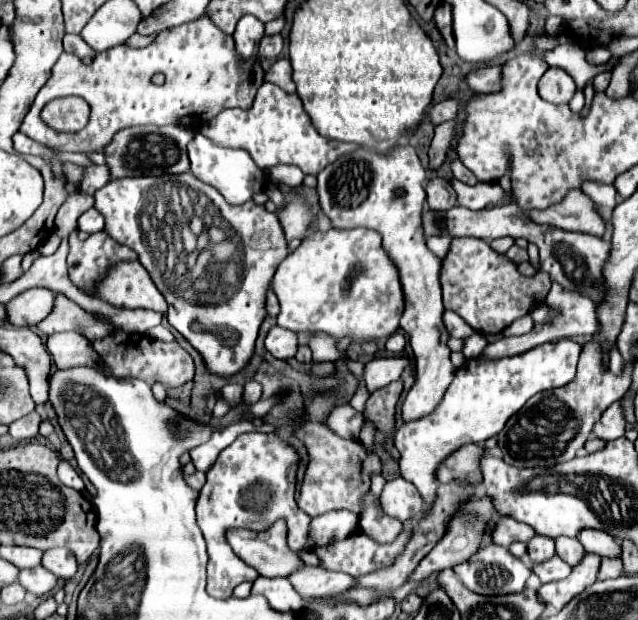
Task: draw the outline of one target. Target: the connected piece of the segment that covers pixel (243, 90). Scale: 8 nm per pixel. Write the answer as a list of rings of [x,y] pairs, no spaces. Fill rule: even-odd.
[[[206,16],[172,30],[160,32],[158,38],[140,50],[124,44],[98,54],[92,64],[84,64],[78,56],[64,52],[54,64],[50,80],[32,102],[20,132],[32,140],[40,140],[52,150],[70,152],[102,152],[112,136],[128,126],[138,124],[184,124],[188,128],[202,126],[226,108],[248,110],[256,90],[264,82],[264,70],[258,58],[240,60],[234,50],[232,36],[218,30]],[[154,74],[164,74],[164,84],[154,84]],[[60,96],[80,96],[92,108],[86,128],[74,134],[56,132],[40,118],[48,100]]]

